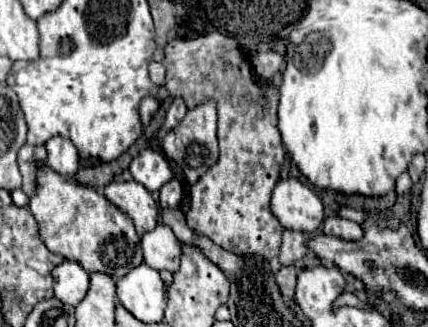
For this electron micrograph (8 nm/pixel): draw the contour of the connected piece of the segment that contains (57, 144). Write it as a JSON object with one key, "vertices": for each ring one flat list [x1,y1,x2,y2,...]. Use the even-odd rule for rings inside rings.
{"vertices":[[55,136,51,138,47,144,47,162,49,166,59,172,59,174,69,174,73,176,79,170,79,156,77,156,77,148,73,146,73,142,69,138,61,138]]}

